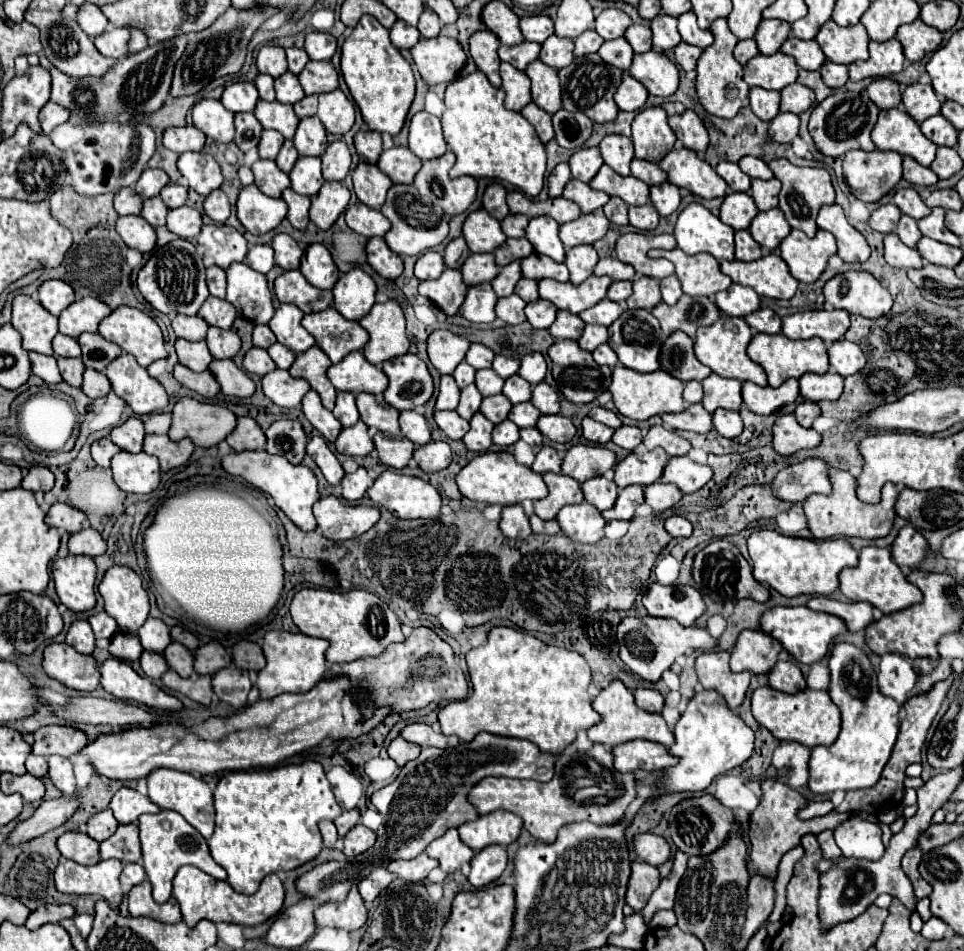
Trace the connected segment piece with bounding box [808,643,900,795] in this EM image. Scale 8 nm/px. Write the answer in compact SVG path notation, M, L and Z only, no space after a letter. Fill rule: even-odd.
M838 643L830 655L830 697L840 707L842 731L830 747L814 747L810 751L808 789L814 795L826 795L836 789L854 791L874 787L892 753L900 727L900 705L884 697L876 685L876 673L864 651L850 643Z

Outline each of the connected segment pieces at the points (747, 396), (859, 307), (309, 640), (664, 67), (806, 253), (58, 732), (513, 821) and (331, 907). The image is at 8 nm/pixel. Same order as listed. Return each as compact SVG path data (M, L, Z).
M788 379L780 387L760 387L756 383L744 381L742 383L742 399L744 405L758 415L770 415L780 407L792 403L798 397L798 381Z
M846 271L834 275L824 285L826 303L868 319L886 315L892 307L890 293L866 271Z
M268 631L262 643L266 655L266 667L258 673L256 687L260 689L260 699L272 699L282 693L306 693L310 691L322 675L328 671L328 661L324 651L328 649L328 641L318 637L306 637L304 633L288 633L288 631Z
M648 51L634 55L630 75L638 79L648 93L658 97L668 97L678 89L678 69L676 65L660 51Z
M792 229L780 245L780 255L788 263L790 273L800 283L814 283L826 269L828 259L836 253L836 239L830 231L818 229L814 237Z
M46 725L34 731L34 755L62 755L70 757L86 747L88 737L74 725Z
M494 811L486 817L478 817L476 821L462 823L458 827L462 843L470 849L480 851L488 845L510 845L518 839L522 829L522 819L508 811Z
M350 889L344 903L324 903L314 911L316 927L334 927L344 931L356 931L366 923L366 907L356 889Z

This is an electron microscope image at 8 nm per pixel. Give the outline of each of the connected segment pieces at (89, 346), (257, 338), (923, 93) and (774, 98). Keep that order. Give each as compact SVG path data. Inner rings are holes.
M82 333L78 337L82 347L82 361L86 367L92 367L96 371L104 371L112 359L116 359L122 349L110 341L106 341L98 333Z
M256 323L254 325L254 333L252 333L252 339L254 339L254 345L256 347L262 347L262 349L268 349L272 343L276 343L276 335L272 333L272 329L264 323Z
M914 83L906 87L906 91L902 93L902 103L910 113L910 117L916 119L918 123L922 123L932 115L938 115L942 107L932 85L922 85L922 83Z
M754 87L754 89L750 89L750 97L748 99L750 99L750 109L762 121L772 121L780 111L780 93L778 91Z

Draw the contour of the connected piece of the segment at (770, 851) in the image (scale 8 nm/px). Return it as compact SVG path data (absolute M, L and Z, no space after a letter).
M774 779L762 781L762 799L760 799L760 805L756 807L756 811L750 815L750 831L748 831L750 861L752 861L752 867L748 867L748 869L752 875L760 873L760 875L774 877L782 855L786 851L790 851L792 847L796 847L806 833L818 835L824 829L836 829L848 817L846 813L828 813L824 817L814 817L814 819L804 821L804 819L798 819L798 815L796 815L796 811L804 803L806 803L806 799L798 791L790 789L788 785L774 781Z

